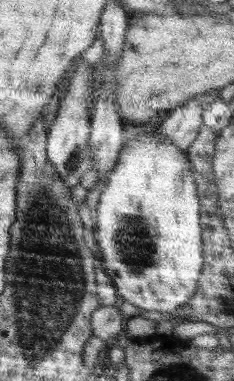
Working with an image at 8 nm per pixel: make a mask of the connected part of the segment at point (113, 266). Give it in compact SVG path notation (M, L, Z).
M159 131L125 143L119 165L111 171L97 205L95 241L103 251L101 265L115 281L119 297L145 311L173 313L177 307L183 307L195 295L195 285L201 275L203 241L199 199L185 155L185 151L177 149L165 135L159 135Z

